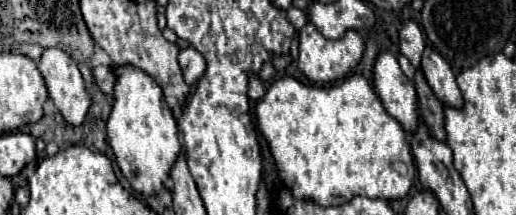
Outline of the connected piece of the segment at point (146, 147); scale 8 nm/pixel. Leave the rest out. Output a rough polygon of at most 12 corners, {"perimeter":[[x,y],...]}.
{"perimeter":[[113,64],[107,136],[137,192],[159,194],[183,152],[163,90]]}

